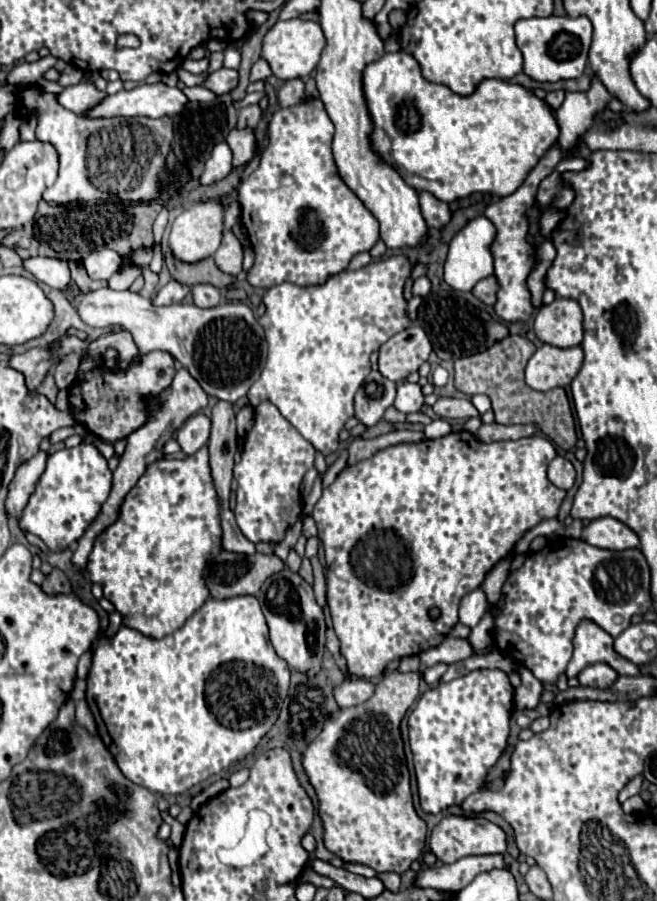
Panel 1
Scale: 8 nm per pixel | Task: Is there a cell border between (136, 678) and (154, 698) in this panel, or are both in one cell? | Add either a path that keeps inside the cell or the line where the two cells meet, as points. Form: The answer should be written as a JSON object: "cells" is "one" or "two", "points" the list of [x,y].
{"cells":"one","points":[[149,685]]}

